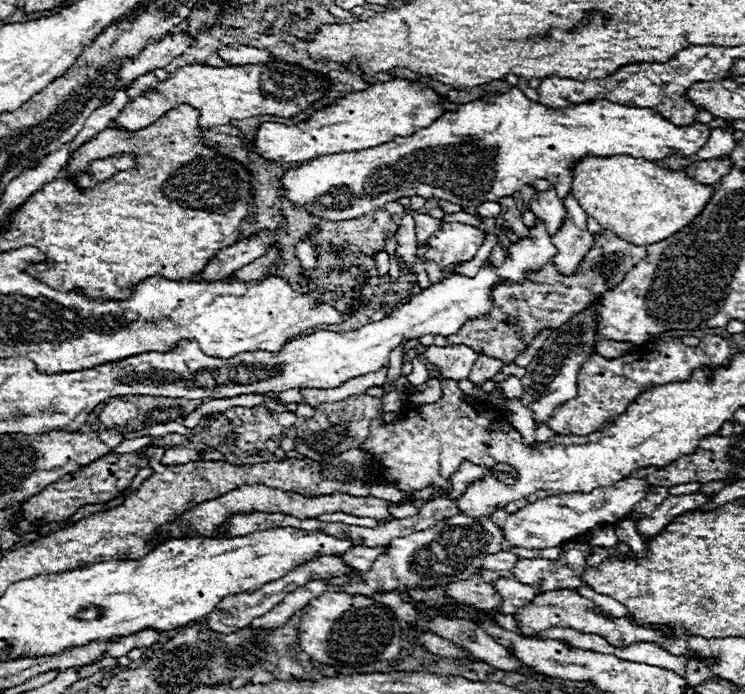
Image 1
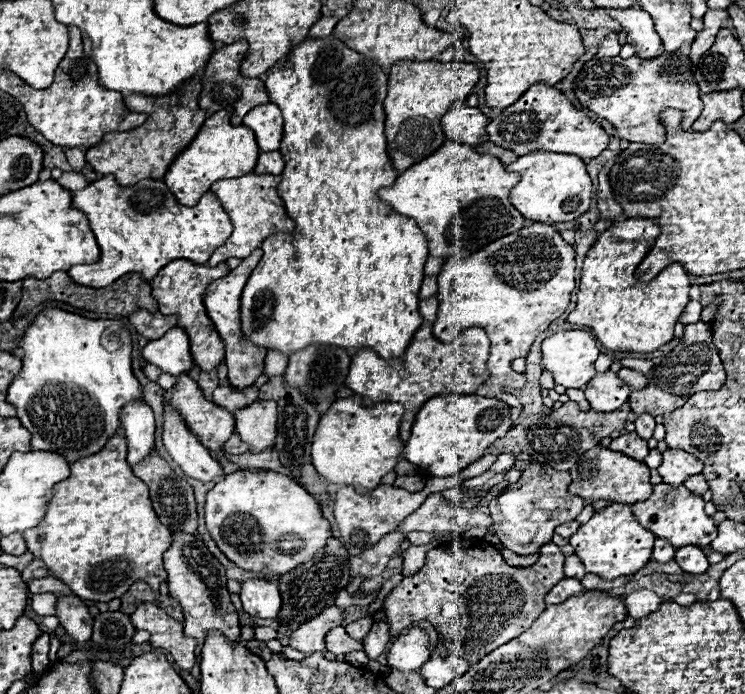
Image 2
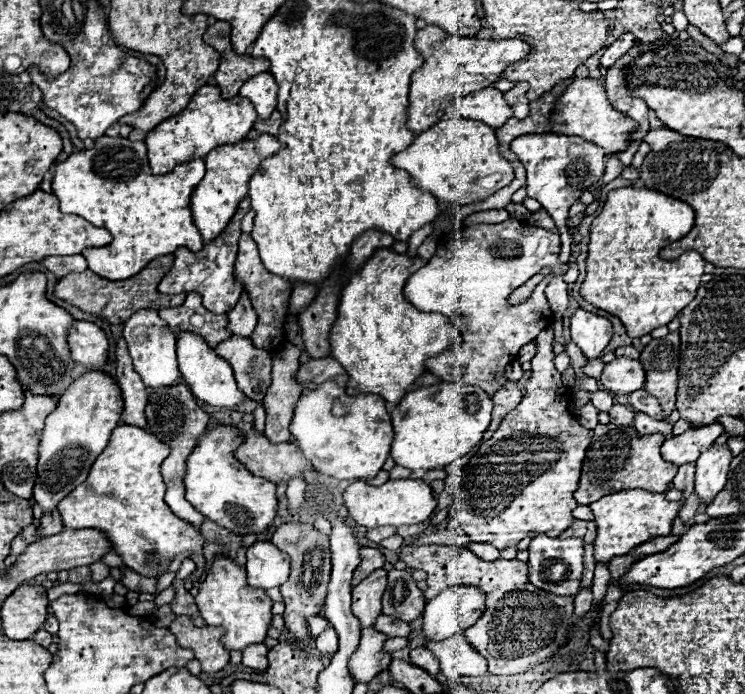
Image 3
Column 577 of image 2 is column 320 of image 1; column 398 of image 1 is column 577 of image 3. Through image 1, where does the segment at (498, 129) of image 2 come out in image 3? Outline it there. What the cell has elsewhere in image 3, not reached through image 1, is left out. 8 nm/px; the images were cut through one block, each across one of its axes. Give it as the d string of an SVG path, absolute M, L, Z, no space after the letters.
M576 78L566 88L562 98L556 102L550 122L552 122L550 132L564 134L564 136L580 136L584 140L596 142L598 146L610 150L612 154L624 152L632 144L632 132L636 126L632 118L626 118L622 112L614 110L614 106L606 96L604 82L596 78Z

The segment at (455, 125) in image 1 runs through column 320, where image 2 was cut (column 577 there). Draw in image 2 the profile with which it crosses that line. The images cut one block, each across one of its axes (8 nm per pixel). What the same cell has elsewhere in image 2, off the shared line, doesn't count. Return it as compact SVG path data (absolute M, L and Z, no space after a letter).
M530 152L518 156L506 170L520 172L522 180L510 190L510 200L516 210L534 222L570 222L588 212L592 202L592 182L586 170L586 162L574 154L556 152Z

